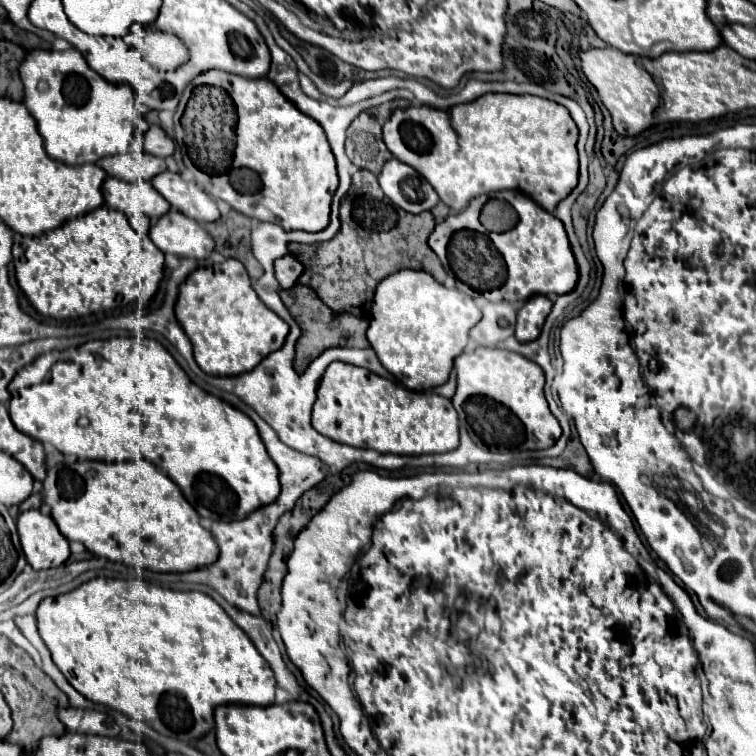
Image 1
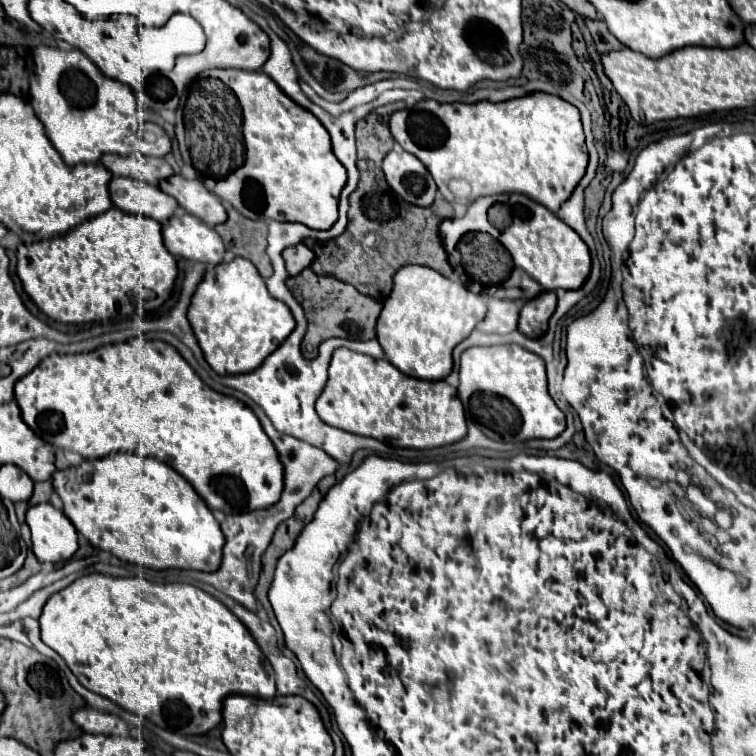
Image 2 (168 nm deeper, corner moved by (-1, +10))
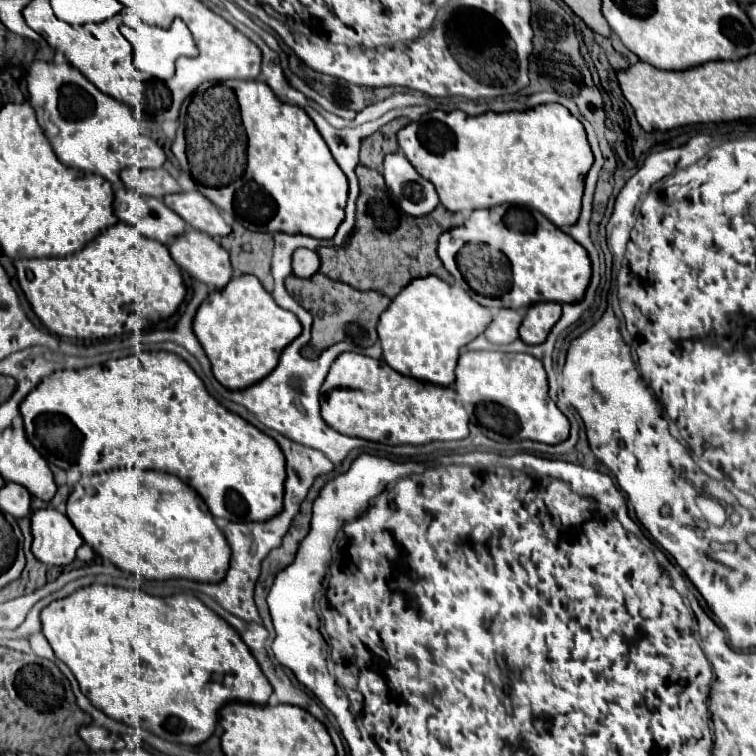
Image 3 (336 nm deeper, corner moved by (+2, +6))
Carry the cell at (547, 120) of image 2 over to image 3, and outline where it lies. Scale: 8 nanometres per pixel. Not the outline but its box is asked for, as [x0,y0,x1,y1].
[398,104,594,226]

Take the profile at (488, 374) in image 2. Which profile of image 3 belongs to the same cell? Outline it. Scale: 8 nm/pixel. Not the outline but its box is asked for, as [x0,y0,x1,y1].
[454,352,570,444]

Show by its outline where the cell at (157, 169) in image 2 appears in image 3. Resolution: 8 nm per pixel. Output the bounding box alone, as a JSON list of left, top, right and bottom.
[120,168,180,198]

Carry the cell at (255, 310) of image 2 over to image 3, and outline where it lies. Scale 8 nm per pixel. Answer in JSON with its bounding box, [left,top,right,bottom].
[192,274,302,390]

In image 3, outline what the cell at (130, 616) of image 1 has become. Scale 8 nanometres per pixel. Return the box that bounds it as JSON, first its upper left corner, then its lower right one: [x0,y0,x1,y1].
[42,584,272,744]

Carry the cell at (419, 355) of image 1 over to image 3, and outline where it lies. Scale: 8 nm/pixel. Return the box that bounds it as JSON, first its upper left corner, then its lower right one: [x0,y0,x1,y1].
[378,274,490,386]

